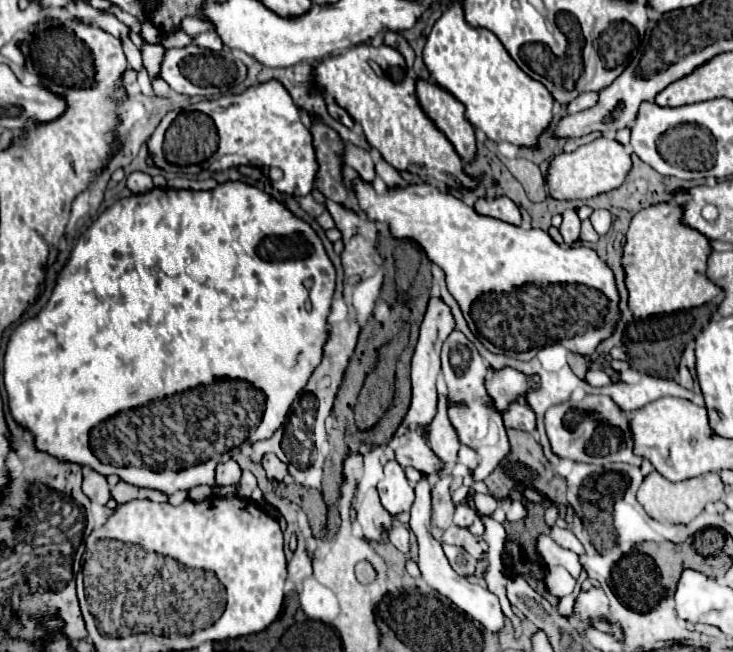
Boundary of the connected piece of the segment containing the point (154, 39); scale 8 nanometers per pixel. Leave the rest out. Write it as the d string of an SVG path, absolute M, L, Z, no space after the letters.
M142 23L142 37L144 37L148 43L160 43L160 41L162 41L160 31L158 31L152 23Z

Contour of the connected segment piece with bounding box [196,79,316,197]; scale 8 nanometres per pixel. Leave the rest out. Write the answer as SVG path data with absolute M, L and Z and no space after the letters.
M272 79L272 83L260 83L240 95L226 95L216 101L202 101L196 105L206 113L218 131L218 149L208 161L208 171L226 171L240 165L254 165L262 169L278 167L284 175L272 187L280 193L294 197L308 195L312 191L316 175L316 155L312 147L312 135L300 119L300 109L292 103L292 97Z

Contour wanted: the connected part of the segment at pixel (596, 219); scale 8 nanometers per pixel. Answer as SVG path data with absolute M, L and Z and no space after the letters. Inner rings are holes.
M596 209L592 215L590 215L590 221L596 229L598 235L606 235L610 225L612 225L612 217L610 217L610 211L608 209Z

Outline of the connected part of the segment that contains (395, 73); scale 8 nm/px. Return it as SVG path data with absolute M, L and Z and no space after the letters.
M384 43L380 47L356 45L344 55L326 57L316 63L310 77L324 95L330 95L356 123L362 125L366 141L398 171L432 175L456 189L470 189L476 185L474 179L464 175L462 161L452 143L448 143L442 131L438 131L424 115L416 99L414 79L406 75L406 61L394 47Z

